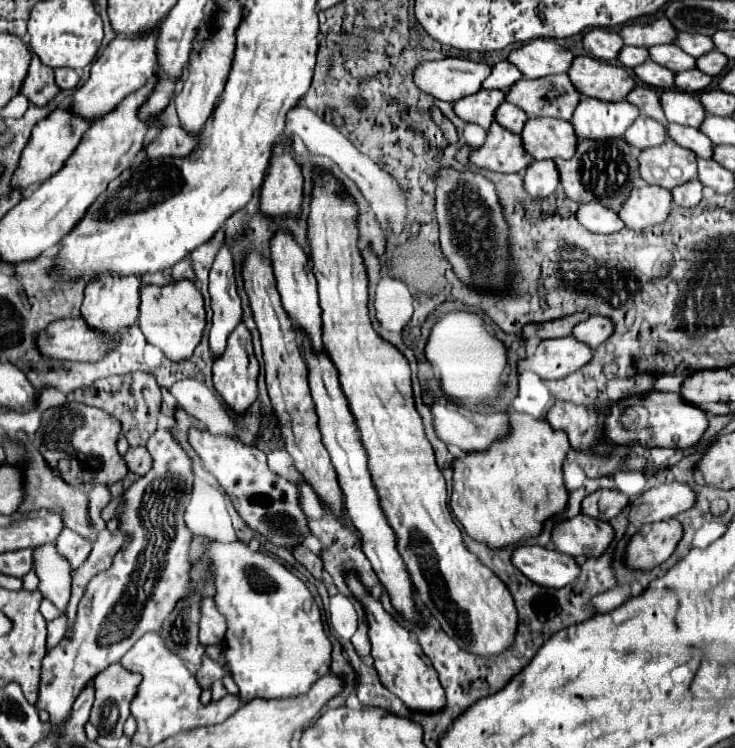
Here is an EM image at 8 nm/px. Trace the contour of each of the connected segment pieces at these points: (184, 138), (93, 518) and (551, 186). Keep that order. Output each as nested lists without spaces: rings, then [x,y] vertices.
[[[180,125],[164,127],[158,137],[146,147],[148,157],[166,157],[166,155],[186,155],[198,145],[198,135],[186,133]]]
[[[94,486],[89,493],[90,522],[95,531],[99,532],[106,528],[106,523],[101,517],[102,510],[111,501],[111,493],[108,486]]]
[[[532,161],[524,175],[524,187],[532,197],[548,197],[556,193],[558,181],[558,167],[554,161]]]

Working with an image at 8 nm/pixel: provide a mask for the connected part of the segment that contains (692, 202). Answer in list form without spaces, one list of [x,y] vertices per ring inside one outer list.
[[[696,179],[696,181],[688,181],[686,185],[678,185],[672,189],[672,197],[674,197],[674,203],[682,205],[682,207],[696,207],[700,201],[702,201],[702,183]]]

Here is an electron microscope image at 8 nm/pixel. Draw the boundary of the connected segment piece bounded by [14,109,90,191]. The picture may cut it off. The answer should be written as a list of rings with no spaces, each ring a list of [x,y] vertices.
[[[56,109],[50,117],[46,117],[44,121],[40,121],[32,129],[32,137],[30,137],[28,145],[24,147],[24,151],[20,155],[18,169],[14,171],[14,185],[18,185],[18,189],[22,189],[22,191],[26,191],[28,187],[36,189],[46,179],[50,179],[54,173],[58,173],[58,169],[62,169],[62,165],[66,163],[66,159],[78,147],[84,131],[88,127],[90,127],[90,121],[84,121],[80,117],[70,115],[68,109]]]

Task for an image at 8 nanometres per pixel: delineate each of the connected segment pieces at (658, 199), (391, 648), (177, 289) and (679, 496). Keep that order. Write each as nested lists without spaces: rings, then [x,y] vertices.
[[[644,185],[632,189],[630,197],[620,209],[620,217],[630,229],[646,229],[666,221],[672,211],[672,197],[668,189],[658,185]]]
[[[350,575],[348,579],[350,591],[362,601],[370,625],[370,643],[372,643],[372,657],[374,657],[374,667],[378,671],[378,677],[382,685],[392,691],[410,711],[422,711],[422,713],[438,713],[446,705],[446,695],[444,689],[438,681],[438,673],[432,667],[430,659],[424,655],[422,647],[410,639],[408,629],[404,629],[390,613],[386,613],[380,605],[378,599],[374,599],[370,593],[366,593],[360,585],[360,581]]]
[[[190,279],[172,281],[164,287],[158,285],[144,285],[140,289],[140,317],[138,325],[148,343],[160,347],[164,355],[172,361],[180,361],[192,355],[194,347],[200,343],[204,325],[206,325],[206,311],[204,311],[204,297],[198,293],[198,287]]]
[[[664,483],[648,489],[630,505],[630,523],[654,523],[672,519],[696,505],[696,493],[688,483]]]

